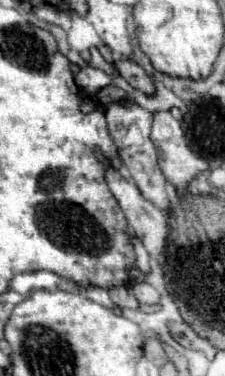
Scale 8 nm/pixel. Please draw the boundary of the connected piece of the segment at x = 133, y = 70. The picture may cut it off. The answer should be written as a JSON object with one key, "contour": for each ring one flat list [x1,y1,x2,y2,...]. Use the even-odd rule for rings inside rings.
{"contour":[[126,59,126,61,114,61,114,67,118,69,118,73,134,87,134,89,138,89,138,91,142,91,142,93,152,93,154,91,154,83,152,83,152,79,146,75,146,71,138,65,138,63,134,63,132,59]]}

